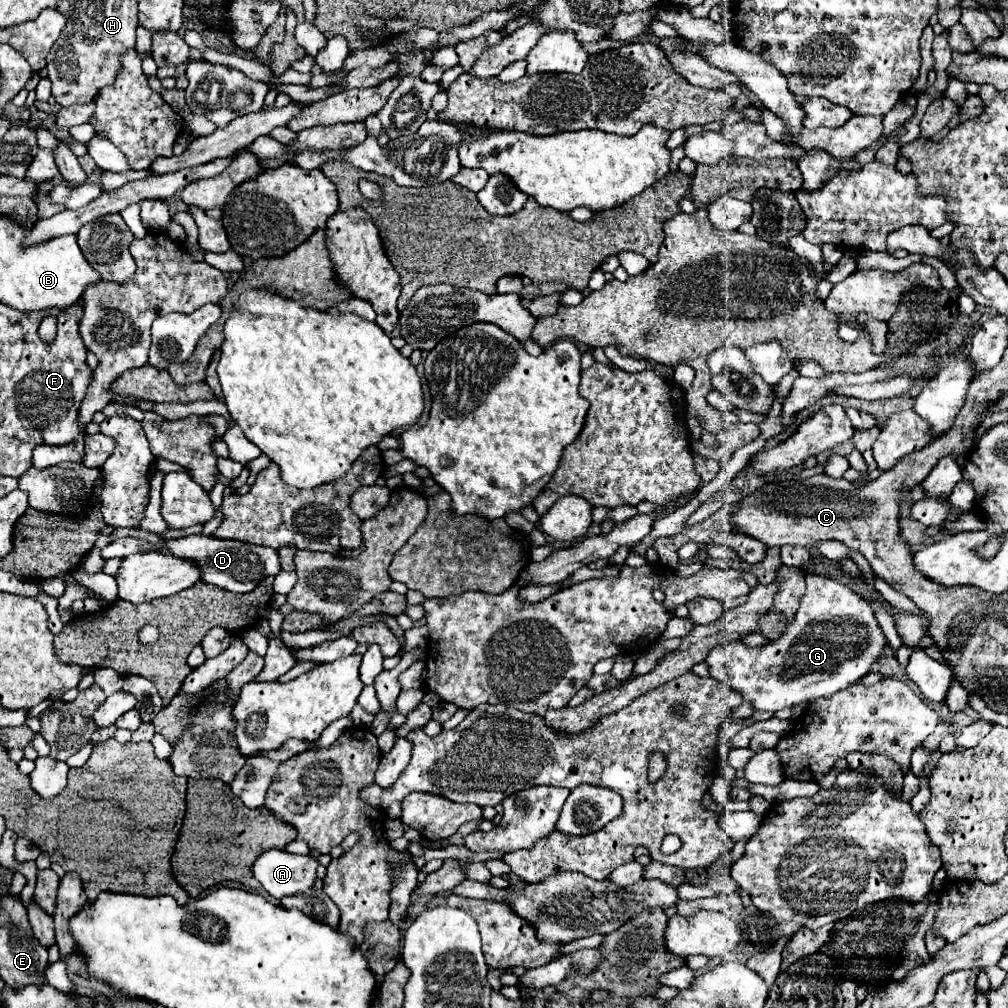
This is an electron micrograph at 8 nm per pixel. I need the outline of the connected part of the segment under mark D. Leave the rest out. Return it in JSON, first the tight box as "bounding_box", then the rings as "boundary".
{"bounding_box":[137,534,281,594],"boundary":[[[195,534],[195,536],[183,536],[177,540],[165,540],[165,542],[155,542],[155,544],[149,544],[145,540],[137,540],[137,542],[139,542],[137,544],[139,552],[167,552],[169,556],[195,560],[195,564],[201,566],[201,572],[203,572],[201,580],[205,584],[213,584],[237,594],[251,592],[265,576],[275,576],[281,570],[277,550],[267,548],[267,546],[245,544],[237,540],[221,540],[215,536]]]}

